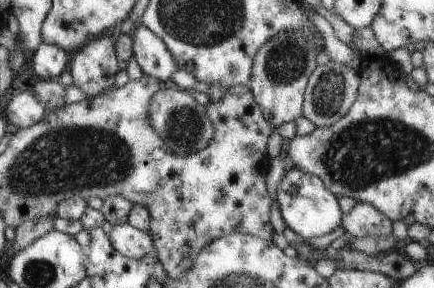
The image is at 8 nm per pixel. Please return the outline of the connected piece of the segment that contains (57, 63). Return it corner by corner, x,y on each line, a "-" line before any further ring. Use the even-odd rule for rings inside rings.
42,42
32,57
32,69
40,80
54,80
69,68
70,55
52,43

